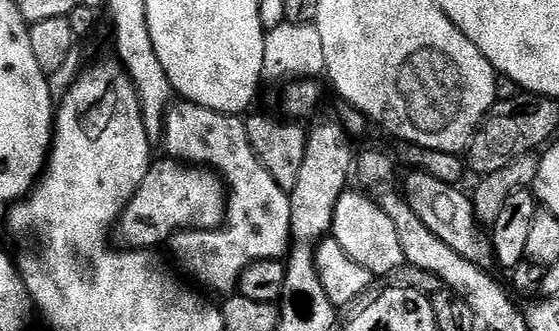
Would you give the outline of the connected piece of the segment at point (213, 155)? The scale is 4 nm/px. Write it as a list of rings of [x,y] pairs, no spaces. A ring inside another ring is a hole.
[[[185,101],[171,106],[166,115],[166,134],[164,136],[165,154],[175,161],[187,165],[197,165],[213,169],[221,175],[227,188],[226,221],[213,231],[192,231],[183,229],[169,240],[168,248],[174,259],[194,279],[199,279],[210,291],[219,291],[222,297],[229,296],[237,288],[238,279],[248,265],[261,259],[285,260],[291,246],[290,226],[292,225],[292,209],[290,196],[272,177],[268,177],[268,169],[260,165],[256,153],[252,153],[252,145],[248,141],[245,118],[237,115],[225,115],[212,109],[197,107]]]

